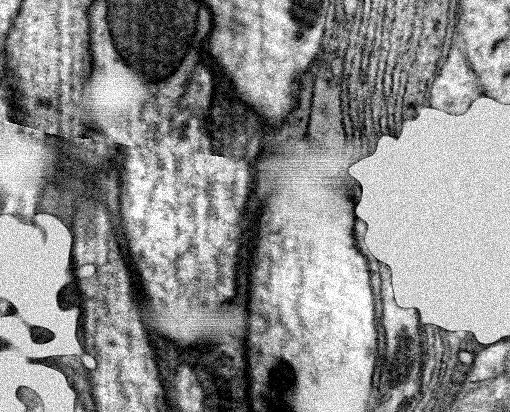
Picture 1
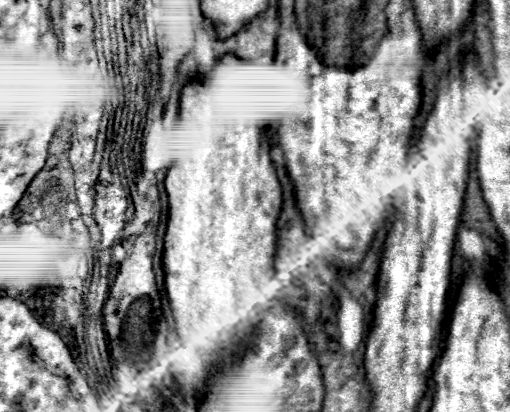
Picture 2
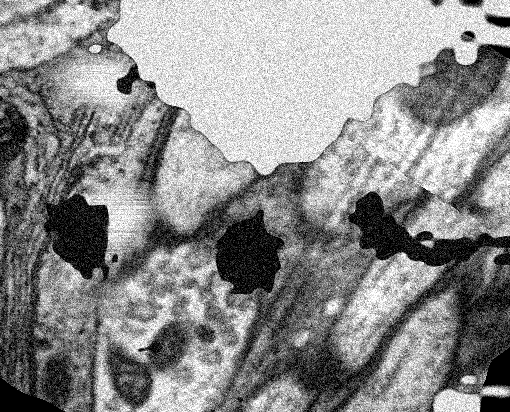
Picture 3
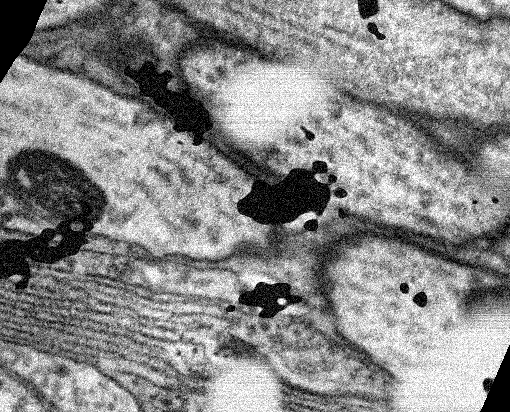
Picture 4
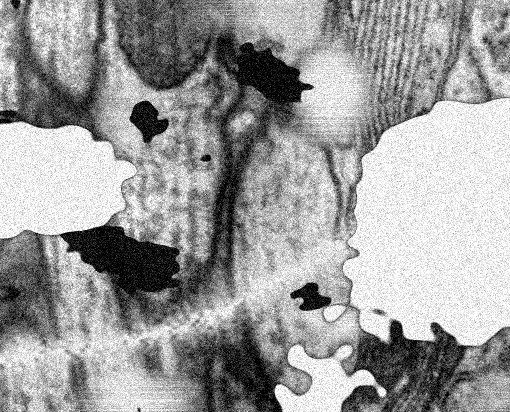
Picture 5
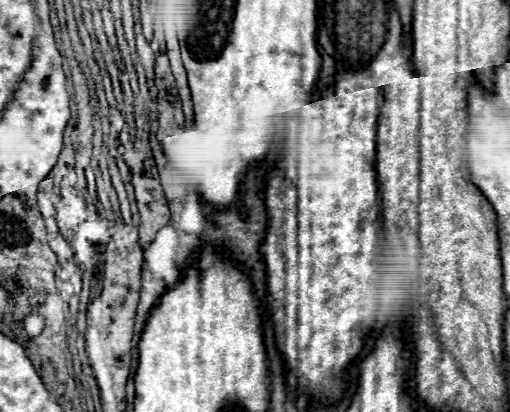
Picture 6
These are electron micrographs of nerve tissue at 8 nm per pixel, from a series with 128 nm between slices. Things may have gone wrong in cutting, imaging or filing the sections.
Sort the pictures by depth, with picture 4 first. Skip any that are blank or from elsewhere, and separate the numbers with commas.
4, 6, 1, 5, 2, 3

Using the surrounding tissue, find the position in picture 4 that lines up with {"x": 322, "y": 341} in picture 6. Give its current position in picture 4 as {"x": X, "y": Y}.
{"x": 408, "y": 179}

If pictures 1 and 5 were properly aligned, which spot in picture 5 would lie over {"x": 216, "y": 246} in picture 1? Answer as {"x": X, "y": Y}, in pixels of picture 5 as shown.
{"x": 190, "y": 244}

